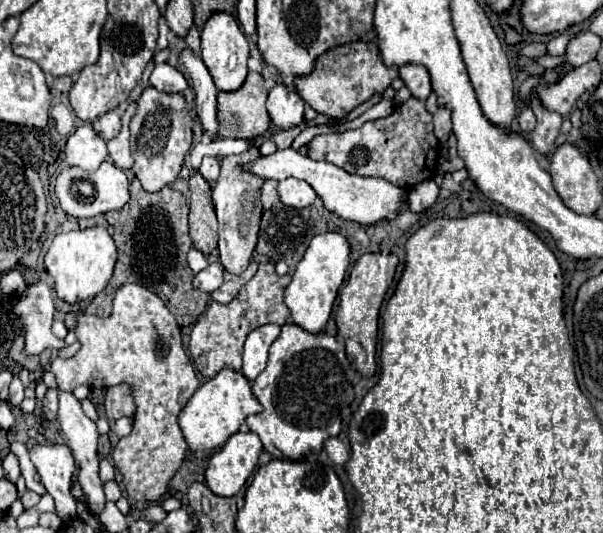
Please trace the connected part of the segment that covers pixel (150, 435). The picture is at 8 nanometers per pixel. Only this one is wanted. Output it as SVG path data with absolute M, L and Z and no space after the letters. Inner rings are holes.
M125 284L115 294L111 316L99 318L81 314L77 318L75 336L81 342L81 350L67 360L55 358L49 366L55 374L57 388L73 392L73 388L81 384L89 388L109 388L127 382L133 386L137 404L133 430L113 448L113 464L123 474L129 498L137 502L159 502L187 454L177 416L183 408L185 396L181 396L181 392L187 390L193 364L183 350L181 330L173 314L159 296L145 286Z

